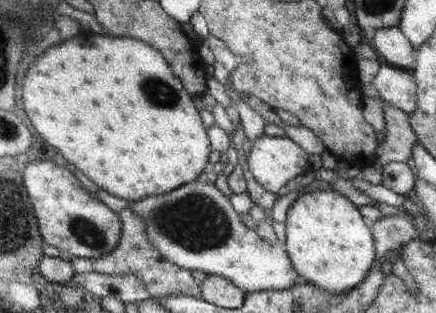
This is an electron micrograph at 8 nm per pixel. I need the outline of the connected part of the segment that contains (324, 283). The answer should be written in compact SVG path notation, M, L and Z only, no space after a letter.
M327 189L326 192L302 194L287 212L285 224L287 241L283 246L294 270L298 275L304 276L306 282L325 291L341 293L355 288L365 280L376 261L374 239L370 228L365 225L359 208L339 192Z

